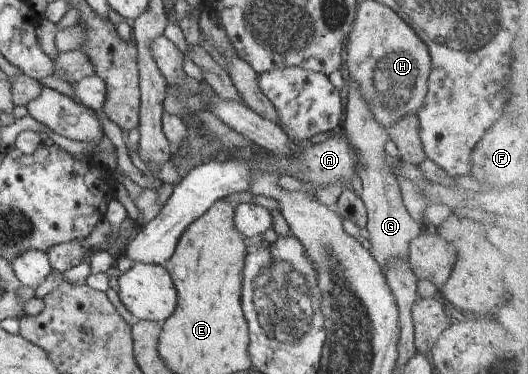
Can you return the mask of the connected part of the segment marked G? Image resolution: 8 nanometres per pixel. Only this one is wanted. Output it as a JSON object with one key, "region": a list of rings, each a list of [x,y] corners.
{"region":[[[352,79],[347,98],[343,128],[347,133],[346,139],[358,154],[362,166],[360,179],[363,188],[360,197],[368,212],[366,228],[369,231],[368,240],[371,242],[369,252],[383,268],[391,257],[407,258],[410,242],[421,234],[425,226],[414,221],[403,205],[401,190],[392,172],[394,163],[385,153],[385,144],[390,139],[388,130],[374,117],[374,112]]]}

